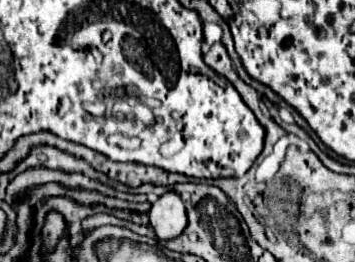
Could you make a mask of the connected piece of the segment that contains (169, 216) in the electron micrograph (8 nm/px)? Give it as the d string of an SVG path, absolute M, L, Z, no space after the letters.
M175 191L163 193L149 209L149 223L161 241L181 235L185 229L185 205Z

